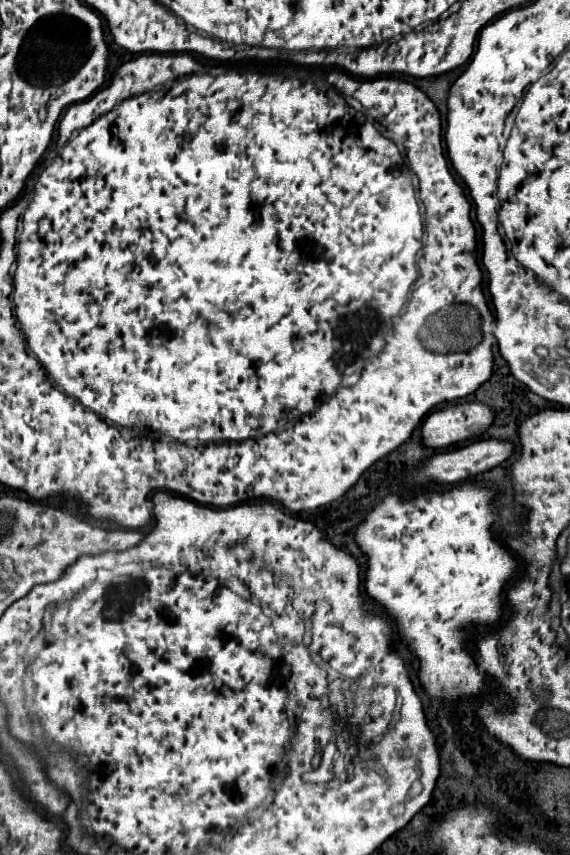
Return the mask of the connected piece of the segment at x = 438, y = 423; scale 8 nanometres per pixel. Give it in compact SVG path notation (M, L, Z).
M458 403L432 411L420 431L422 445L444 449L448 445L480 437L492 425L494 413L482 403Z

